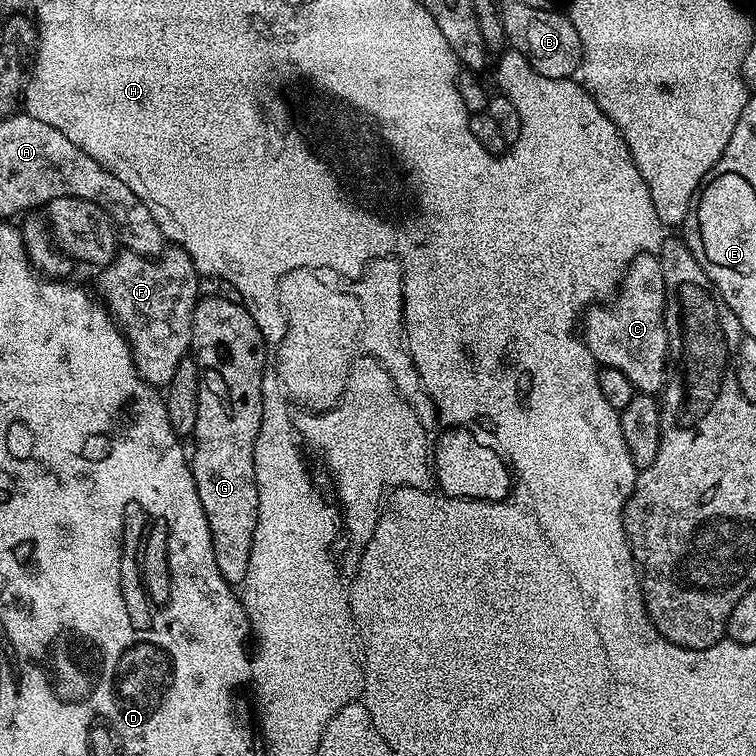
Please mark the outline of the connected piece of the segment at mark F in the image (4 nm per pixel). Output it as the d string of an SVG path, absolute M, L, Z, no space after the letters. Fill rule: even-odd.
M175 246L165 247L163 253L155 258L120 250L109 264L103 265L97 272L100 273L96 276L95 295L99 297L124 337L128 339L128 344L132 347L134 366L140 371L141 378L153 386L166 386L170 378L174 378L178 362L186 359L190 352L192 312L201 295L200 283L202 283L194 262L181 248Z

